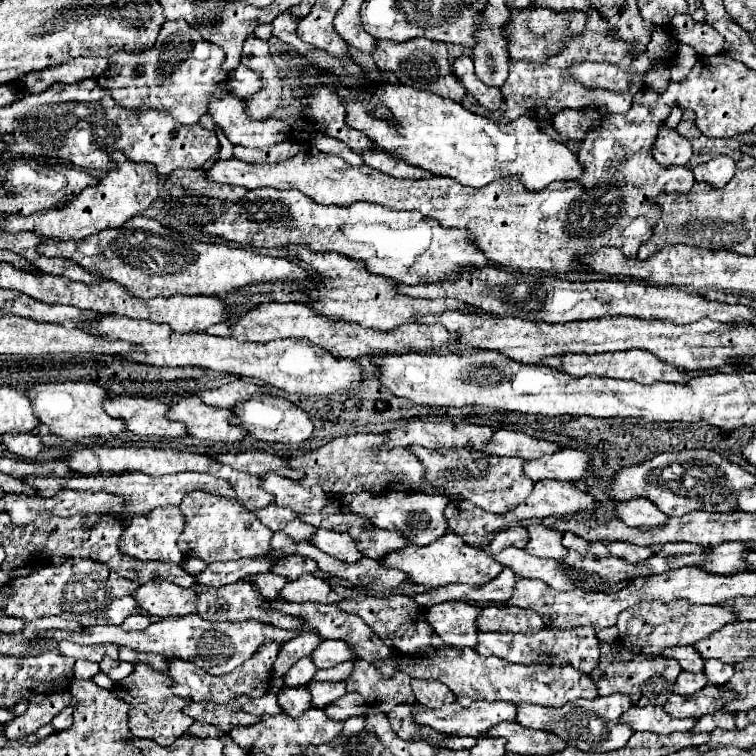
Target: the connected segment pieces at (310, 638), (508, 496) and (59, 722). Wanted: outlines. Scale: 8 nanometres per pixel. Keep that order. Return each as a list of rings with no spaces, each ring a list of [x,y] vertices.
[[[302,633],[300,637],[294,637],[292,641],[284,643],[280,647],[280,653],[278,653],[278,659],[274,663],[274,677],[282,677],[298,659],[302,657],[308,657],[316,645],[320,643],[322,639],[316,635],[316,633]]]
[[[408,447],[424,467],[424,479],[420,483],[422,493],[438,495],[438,489],[444,489],[450,497],[460,497],[464,501],[474,503],[476,507],[490,511],[490,513],[506,513],[512,511],[514,505],[524,501],[532,491],[532,481],[528,481],[522,473],[524,459],[508,459],[486,455],[474,449],[422,449],[422,447]]]
[[[64,709],[60,715],[56,715],[54,717],[54,721],[52,721],[52,727],[56,729],[56,731],[64,731],[64,729],[68,729],[72,725],[72,709]]]

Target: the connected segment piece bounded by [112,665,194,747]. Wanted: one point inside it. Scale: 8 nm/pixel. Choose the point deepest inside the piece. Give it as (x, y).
(155, 714)

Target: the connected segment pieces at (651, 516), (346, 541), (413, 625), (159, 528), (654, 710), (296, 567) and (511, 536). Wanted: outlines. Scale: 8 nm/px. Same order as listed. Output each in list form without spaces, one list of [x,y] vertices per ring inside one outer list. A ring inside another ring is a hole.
[[[644,497],[616,501],[614,511],[628,527],[650,527],[660,525],[660,521],[666,521],[666,515],[652,501]]]
[[[316,529],[316,533],[310,537],[310,543],[316,545],[320,551],[328,553],[330,557],[336,557],[346,563],[360,561],[360,553],[356,553],[356,541],[344,533],[336,533],[330,529]]]
[[[360,595],[354,599],[344,599],[336,603],[342,611],[348,611],[352,615],[362,617],[372,631],[392,649],[402,653],[416,653],[418,649],[424,649],[432,645],[432,629],[428,629],[426,623],[426,609],[420,609],[410,597],[406,595],[390,595],[390,597],[376,597],[376,595]]]
[[[156,507],[148,515],[136,515],[132,521],[124,523],[124,531],[120,537],[120,551],[130,553],[132,557],[140,561],[162,561],[162,563],[180,563],[182,553],[176,545],[176,539],[180,537],[184,529],[184,515],[178,507]]]
[[[632,705],[628,711],[622,713],[620,723],[628,725],[634,731],[652,731],[660,735],[668,735],[674,731],[690,731],[696,725],[696,719],[676,719],[668,715],[662,707],[638,707]]]
[[[298,553],[294,555],[288,555],[288,557],[280,557],[274,561],[272,565],[272,573],[276,575],[282,575],[286,577],[288,581],[296,581],[300,575],[304,573],[314,573],[318,567],[316,567],[316,561],[308,559],[308,557],[300,557]]]
[[[508,527],[494,535],[490,543],[490,553],[500,553],[506,547],[524,547],[528,543],[528,531],[524,527]]]

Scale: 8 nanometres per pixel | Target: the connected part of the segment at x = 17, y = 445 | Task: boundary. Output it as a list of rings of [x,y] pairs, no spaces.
[[[8,433],[8,435],[4,435],[4,445],[10,453],[14,453],[16,457],[26,459],[26,461],[36,459],[40,449],[44,447],[40,437],[36,437],[32,433],[16,433],[16,435]]]

